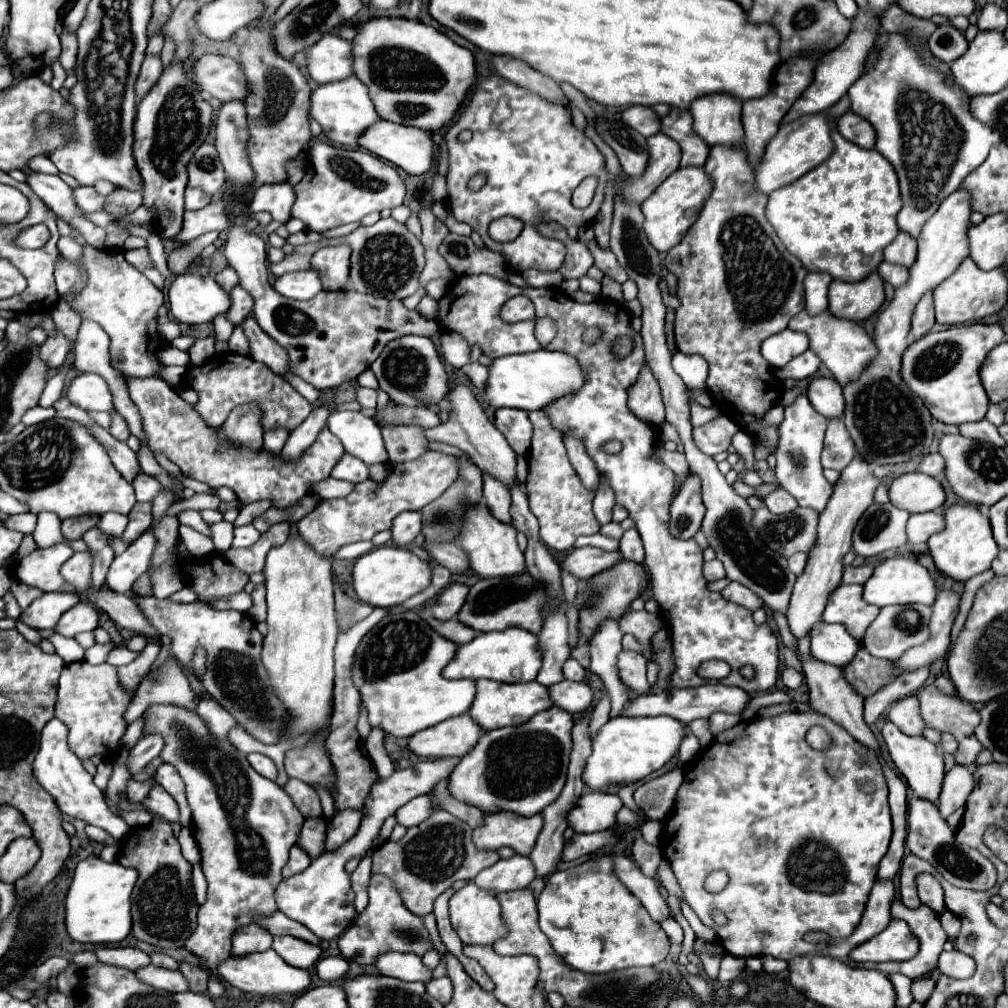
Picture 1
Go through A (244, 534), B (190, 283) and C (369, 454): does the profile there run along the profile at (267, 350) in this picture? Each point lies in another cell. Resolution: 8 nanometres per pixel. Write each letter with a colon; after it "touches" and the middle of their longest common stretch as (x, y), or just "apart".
A: apart
B: apart
C: apart

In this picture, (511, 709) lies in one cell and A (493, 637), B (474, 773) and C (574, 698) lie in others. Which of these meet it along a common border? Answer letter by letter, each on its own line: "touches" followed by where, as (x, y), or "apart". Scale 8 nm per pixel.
A: touches (504, 682)
B: touches (518, 724)
C: touches (549, 696)

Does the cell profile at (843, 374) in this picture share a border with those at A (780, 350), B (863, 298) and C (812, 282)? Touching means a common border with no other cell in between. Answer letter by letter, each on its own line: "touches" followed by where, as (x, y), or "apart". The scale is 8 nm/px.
A: touches (801, 332)
B: touches (842, 318)
C: touches (812, 314)

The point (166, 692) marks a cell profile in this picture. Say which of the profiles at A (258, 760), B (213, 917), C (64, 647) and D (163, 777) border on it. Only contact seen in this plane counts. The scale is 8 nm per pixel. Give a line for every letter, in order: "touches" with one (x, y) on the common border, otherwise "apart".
A: apart
B: touches (172, 705)
C: apart
D: apart

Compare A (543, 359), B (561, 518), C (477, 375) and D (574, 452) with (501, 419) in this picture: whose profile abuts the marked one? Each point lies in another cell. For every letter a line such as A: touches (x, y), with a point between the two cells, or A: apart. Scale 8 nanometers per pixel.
A: touches (513, 409)
B: touches (532, 432)
C: apart
D: apart

